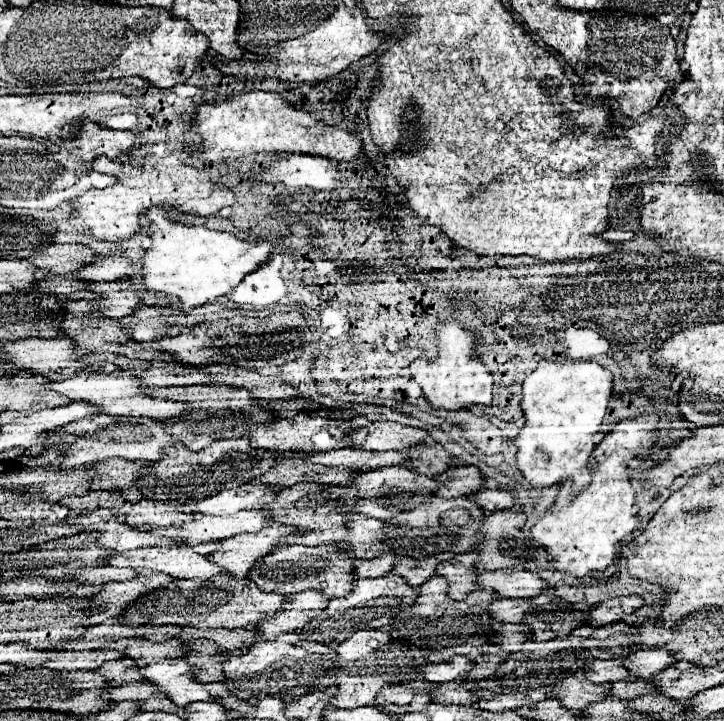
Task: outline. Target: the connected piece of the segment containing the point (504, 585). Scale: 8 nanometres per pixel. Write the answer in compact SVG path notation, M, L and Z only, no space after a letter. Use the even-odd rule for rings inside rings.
M494 570L480 572L476 584L494 590L500 598L532 598L544 592L544 582L534 572L524 570Z

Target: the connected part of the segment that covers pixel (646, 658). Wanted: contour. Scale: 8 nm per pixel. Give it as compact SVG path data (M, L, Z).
M658 648L658 650L636 650L632 654L628 654L626 658L622 658L622 666L636 678L642 680L650 680L654 674L670 668L674 664L674 656L668 654L666 650Z

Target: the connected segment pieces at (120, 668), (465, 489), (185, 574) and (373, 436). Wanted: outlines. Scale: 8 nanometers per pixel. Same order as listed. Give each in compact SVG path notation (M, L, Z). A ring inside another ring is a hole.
M120 658L116 662L102 664L98 672L102 674L102 678L106 678L108 686L120 686L126 682L142 680L142 676L138 676L140 666L142 666L142 662L136 662L132 658Z
M452 466L442 474L434 476L438 480L434 496L440 498L460 498L478 492L484 484L484 478L476 466Z
M142 548L134 550L142 554L142 568L162 572L172 578L210 578L222 572L204 554L196 554L192 548Z
M372 422L364 428L348 432L352 446L350 448L362 448L362 450L406 450L410 446L416 446L428 438L428 432L420 428L402 426L396 422Z

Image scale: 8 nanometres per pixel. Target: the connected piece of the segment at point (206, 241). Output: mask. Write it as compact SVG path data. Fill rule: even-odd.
M152 208L144 216L144 228L138 232L146 236L146 248L138 262L138 276L142 288L148 292L164 292L172 298L172 304L178 308L196 308L200 302L216 300L222 294L228 294L242 282L242 278L254 272L262 262L268 260L270 244L250 244L242 242L228 232L216 232L206 228L182 226L178 222L166 220L164 208ZM178 298L180 302L174 302Z

